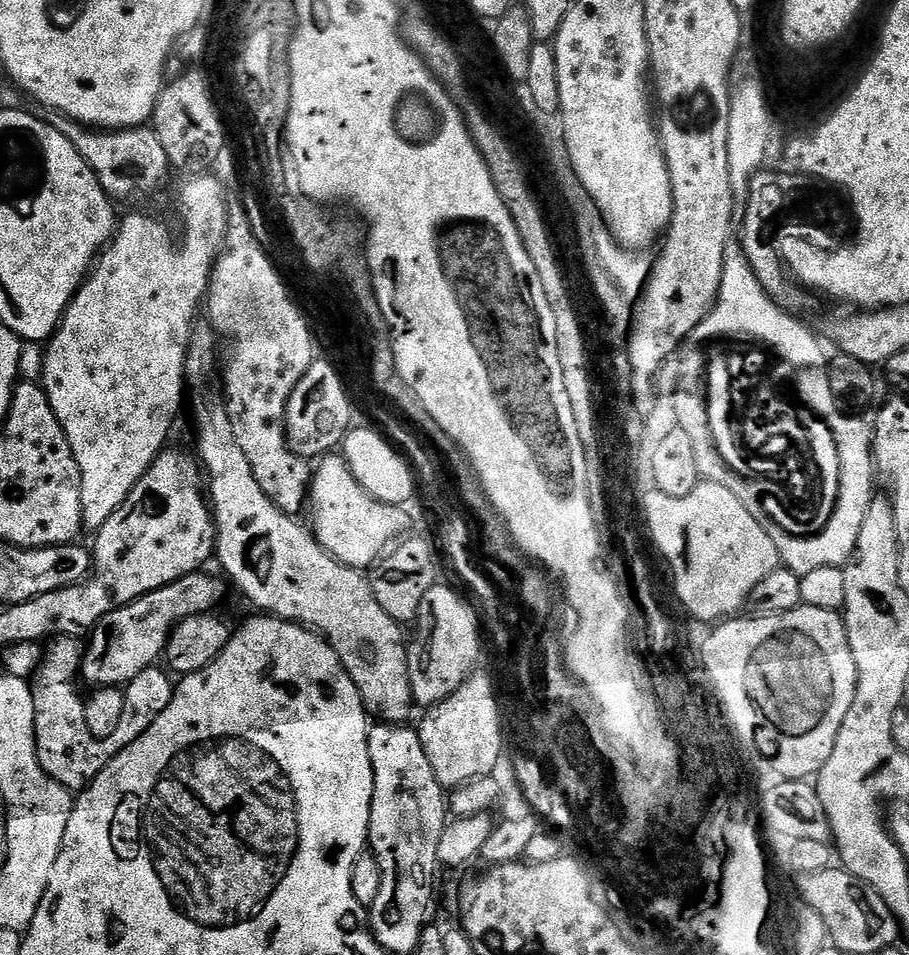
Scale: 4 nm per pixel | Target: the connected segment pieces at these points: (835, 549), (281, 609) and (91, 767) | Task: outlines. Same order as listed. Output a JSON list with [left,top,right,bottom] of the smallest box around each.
[[778,369,874,573],[190,392,414,724],[31,636,174,790]]

